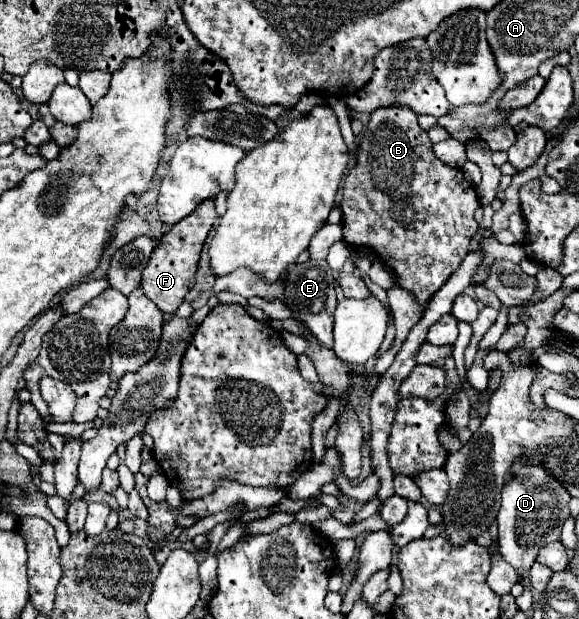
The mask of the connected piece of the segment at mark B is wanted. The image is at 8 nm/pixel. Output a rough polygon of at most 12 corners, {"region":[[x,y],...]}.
{"region":[[378,107],[344,241],[426,303],[478,231],[476,189],[408,107]]}

